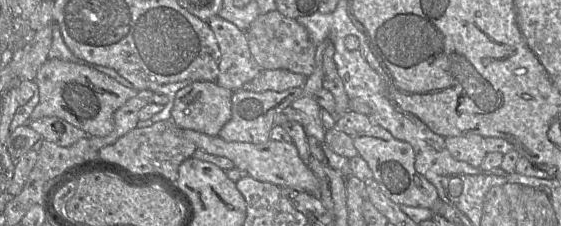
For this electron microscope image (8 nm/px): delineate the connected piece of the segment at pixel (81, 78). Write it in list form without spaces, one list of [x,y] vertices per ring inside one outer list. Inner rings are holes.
[[[57,58],[46,60],[39,68],[34,82],[39,90],[39,102],[29,121],[59,117],[88,136],[98,137],[107,136],[113,131],[114,113],[138,92],[95,69]]]

